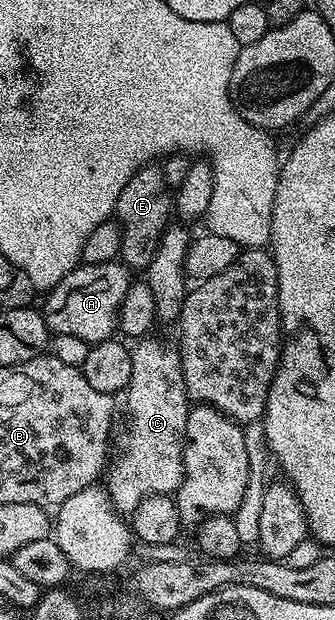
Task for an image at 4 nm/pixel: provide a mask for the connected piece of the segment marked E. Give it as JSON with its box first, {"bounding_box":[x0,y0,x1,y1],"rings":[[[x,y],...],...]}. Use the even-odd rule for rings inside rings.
{"bounding_box":[114,162,172,270],"rings":[[[154,162],[136,170],[136,174],[132,174],[132,178],[128,178],[128,186],[124,186],[124,190],[120,190],[120,198],[116,202],[114,211],[117,223],[122,225],[122,254],[120,260],[127,268],[145,270],[152,262],[162,232],[171,223],[171,192],[172,190],[166,184],[161,167]]]}

